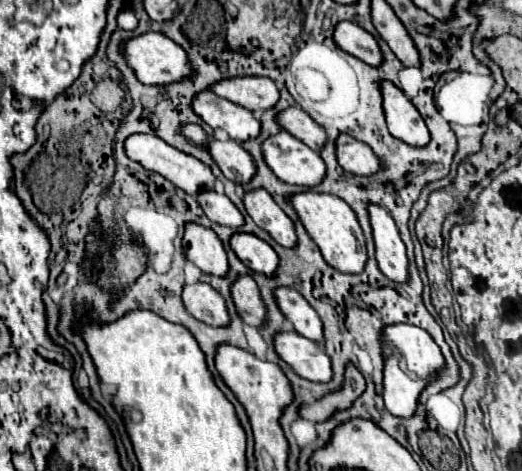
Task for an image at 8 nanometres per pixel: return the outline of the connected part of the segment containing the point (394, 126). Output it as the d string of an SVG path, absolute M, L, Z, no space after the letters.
M390 81L382 83L382 95L388 131L412 147L428 145L430 131L412 101L406 99L406 95Z

